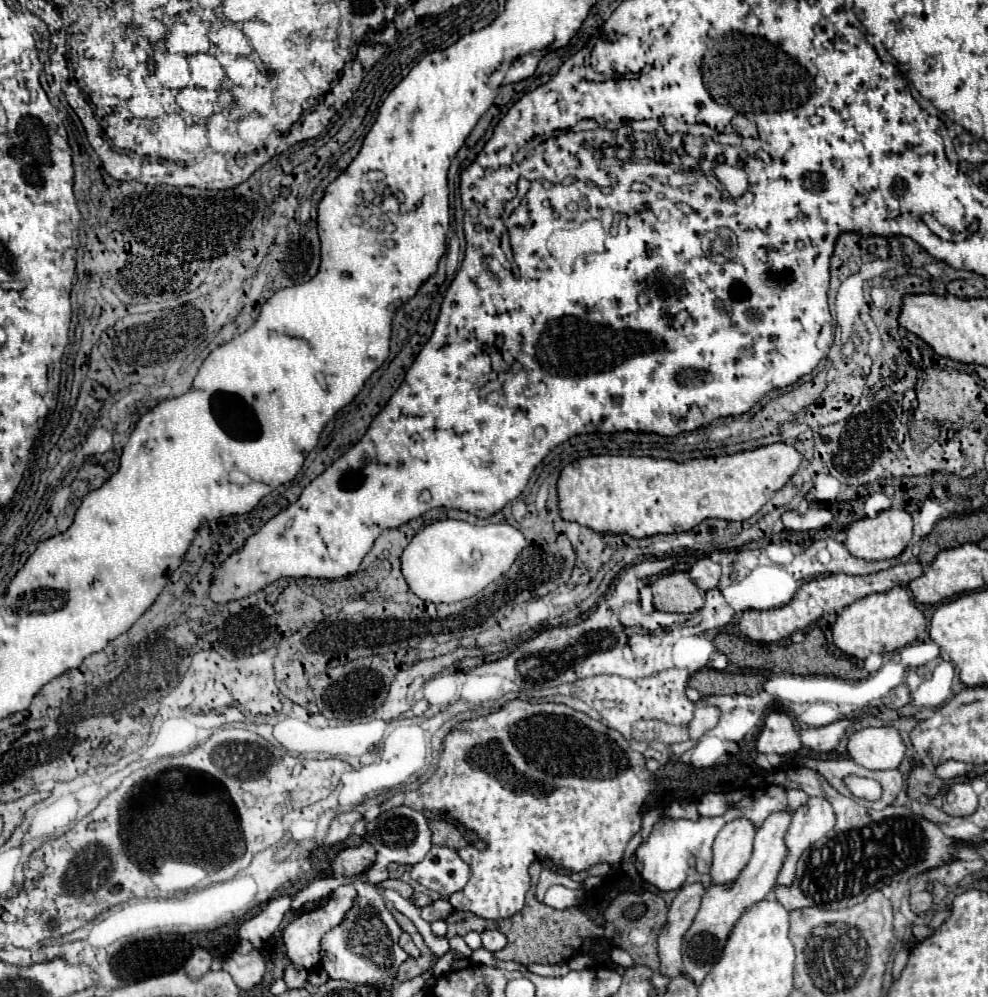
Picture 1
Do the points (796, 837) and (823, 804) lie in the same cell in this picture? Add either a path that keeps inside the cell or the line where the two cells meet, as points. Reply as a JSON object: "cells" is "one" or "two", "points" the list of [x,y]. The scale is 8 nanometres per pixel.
{"cells":"one","points":[[817,823]]}

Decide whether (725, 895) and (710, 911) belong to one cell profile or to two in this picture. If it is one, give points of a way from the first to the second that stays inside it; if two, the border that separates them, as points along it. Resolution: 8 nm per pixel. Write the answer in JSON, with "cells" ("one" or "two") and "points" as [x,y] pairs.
{"cells":"one","points":[[716,902]]}

